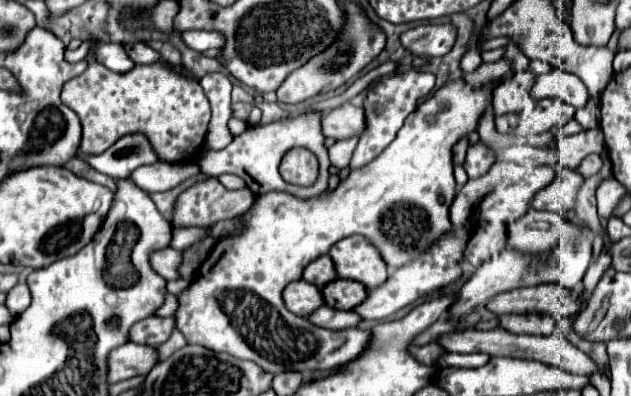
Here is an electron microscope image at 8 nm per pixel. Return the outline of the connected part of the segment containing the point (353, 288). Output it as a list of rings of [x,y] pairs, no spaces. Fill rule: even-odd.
[[[336,279],[328,283],[322,293],[324,293],[326,305],[334,309],[346,309],[346,311],[356,309],[368,297],[368,291],[364,289],[364,285],[348,279]]]

